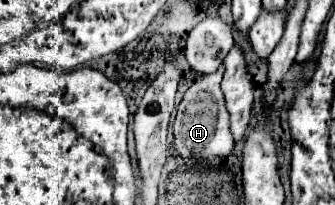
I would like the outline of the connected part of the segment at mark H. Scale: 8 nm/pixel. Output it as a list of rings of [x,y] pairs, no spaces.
[[[220,65],[218,71],[210,75],[200,75],[192,87],[184,93],[178,113],[174,119],[174,147],[182,157],[196,157],[196,159],[206,159],[206,157],[226,157],[232,147],[232,131],[230,131],[230,115],[226,111],[226,101],[224,93],[220,89],[220,81],[224,75],[224,65]]]

